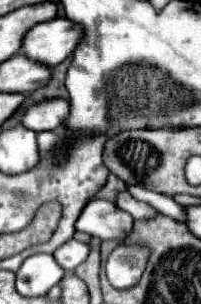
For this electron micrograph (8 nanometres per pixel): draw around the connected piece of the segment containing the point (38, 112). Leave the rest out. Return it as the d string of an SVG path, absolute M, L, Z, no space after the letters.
M43 99L25 109L21 123L33 131L53 131L69 115L69 103L65 99Z

